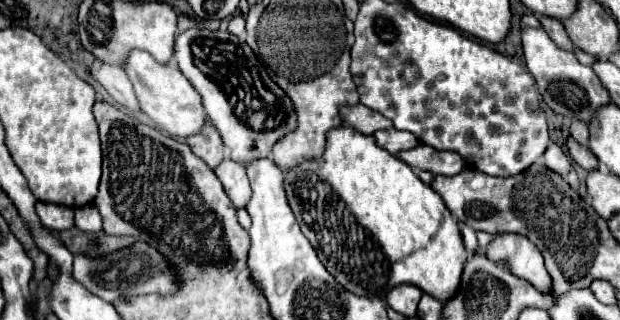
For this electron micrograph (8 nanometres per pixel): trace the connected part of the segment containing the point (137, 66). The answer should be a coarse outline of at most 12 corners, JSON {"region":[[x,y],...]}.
{"region":[[131,50],[127,72],[139,108],[171,136],[207,116],[171,60]]}

